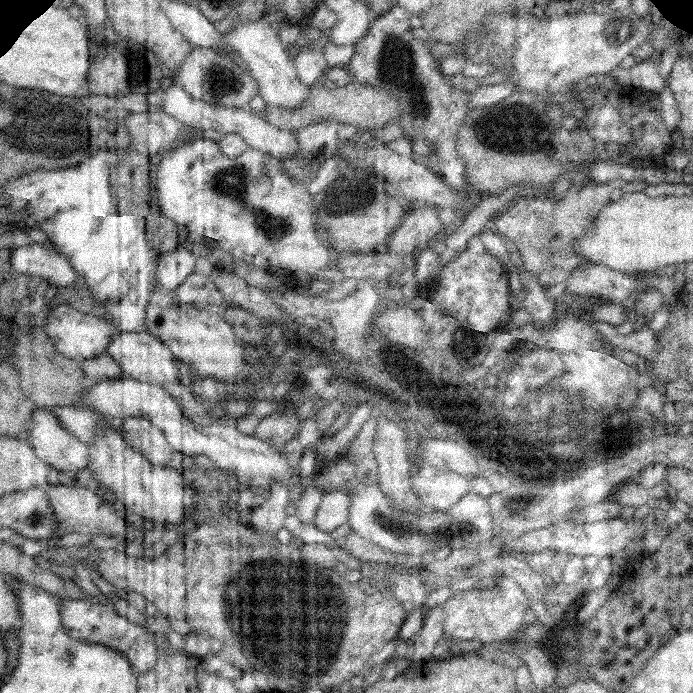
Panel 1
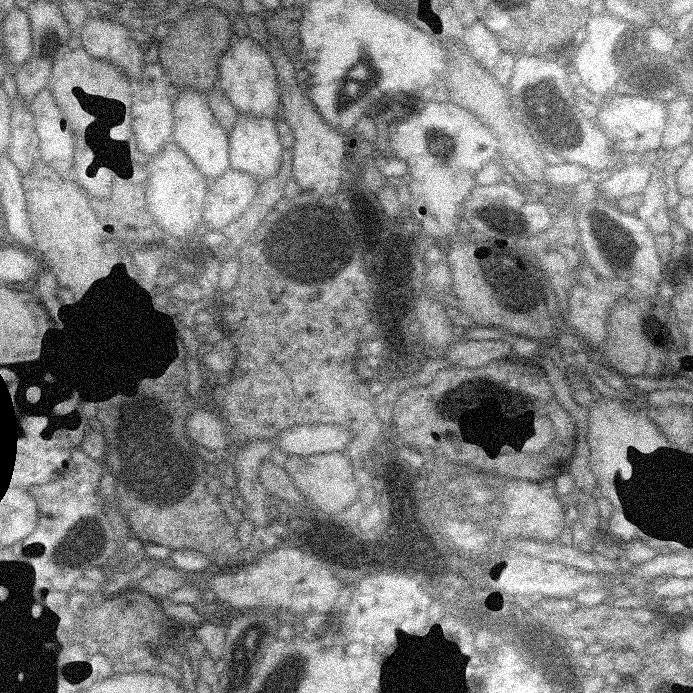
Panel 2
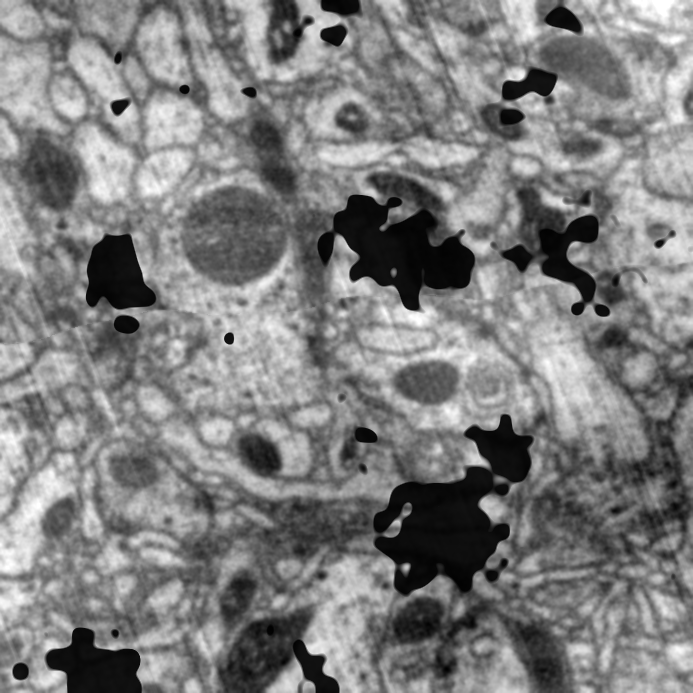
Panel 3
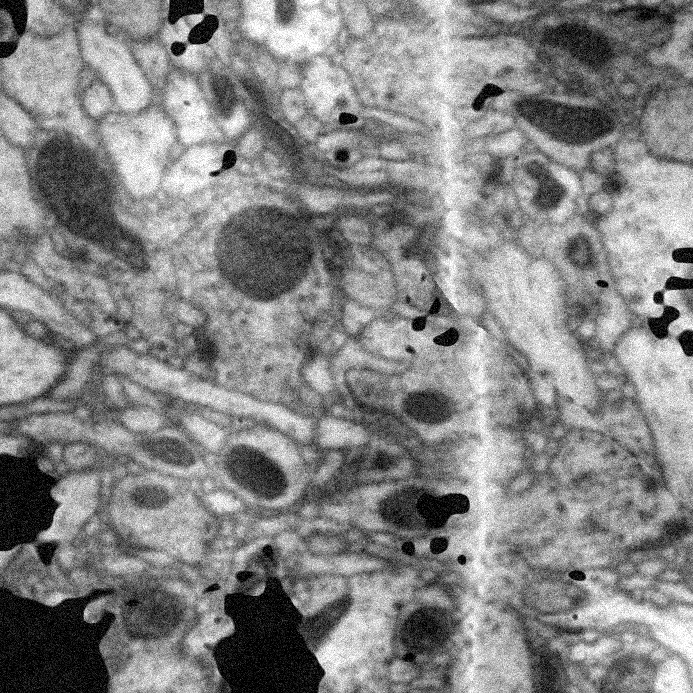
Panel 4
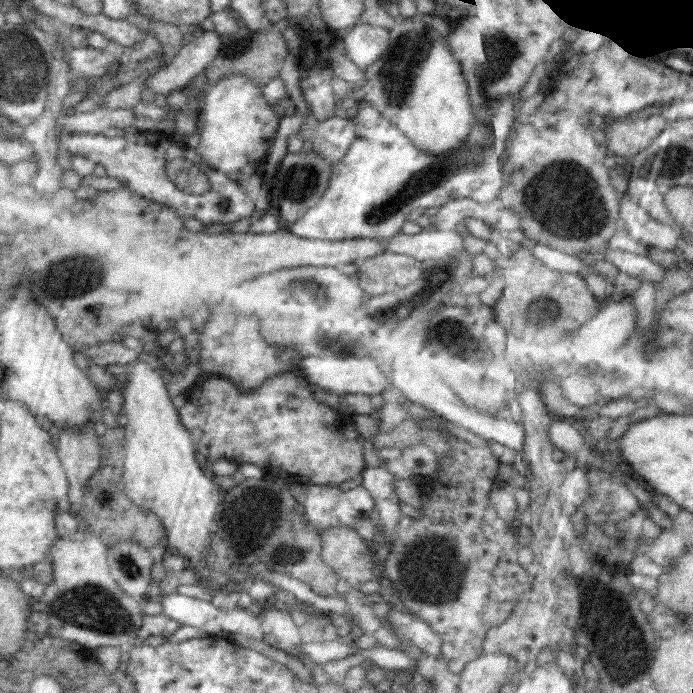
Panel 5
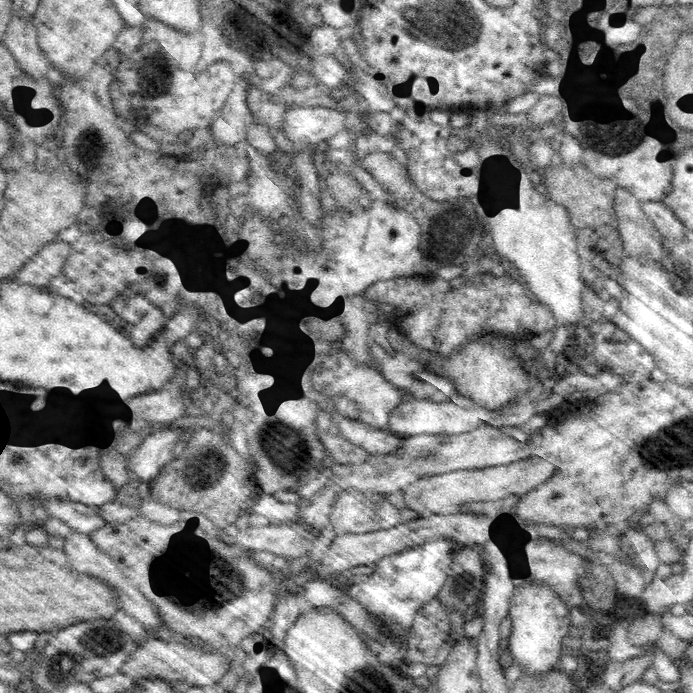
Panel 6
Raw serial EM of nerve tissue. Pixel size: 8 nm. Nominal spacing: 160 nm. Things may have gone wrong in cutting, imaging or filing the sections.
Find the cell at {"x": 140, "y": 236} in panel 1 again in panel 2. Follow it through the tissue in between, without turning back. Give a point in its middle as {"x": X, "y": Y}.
{"x": 339, "y": 28}

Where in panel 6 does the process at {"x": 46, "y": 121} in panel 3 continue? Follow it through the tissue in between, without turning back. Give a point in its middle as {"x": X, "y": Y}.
{"x": 76, "y": 25}

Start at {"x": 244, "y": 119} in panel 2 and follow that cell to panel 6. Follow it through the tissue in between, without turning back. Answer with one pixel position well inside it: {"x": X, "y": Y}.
{"x": 172, "y": 0}

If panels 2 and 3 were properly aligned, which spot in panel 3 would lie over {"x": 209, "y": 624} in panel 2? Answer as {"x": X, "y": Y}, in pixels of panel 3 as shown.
{"x": 177, "y": 613}

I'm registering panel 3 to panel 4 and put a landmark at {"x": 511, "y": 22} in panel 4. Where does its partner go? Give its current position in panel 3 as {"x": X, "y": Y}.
{"x": 511, "y": 46}

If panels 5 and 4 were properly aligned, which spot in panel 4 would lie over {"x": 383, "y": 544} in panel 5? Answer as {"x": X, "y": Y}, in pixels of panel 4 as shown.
{"x": 320, "y": 269}

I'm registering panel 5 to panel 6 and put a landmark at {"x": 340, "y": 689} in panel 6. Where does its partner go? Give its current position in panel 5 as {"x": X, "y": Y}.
{"x": 430, "y": 109}

